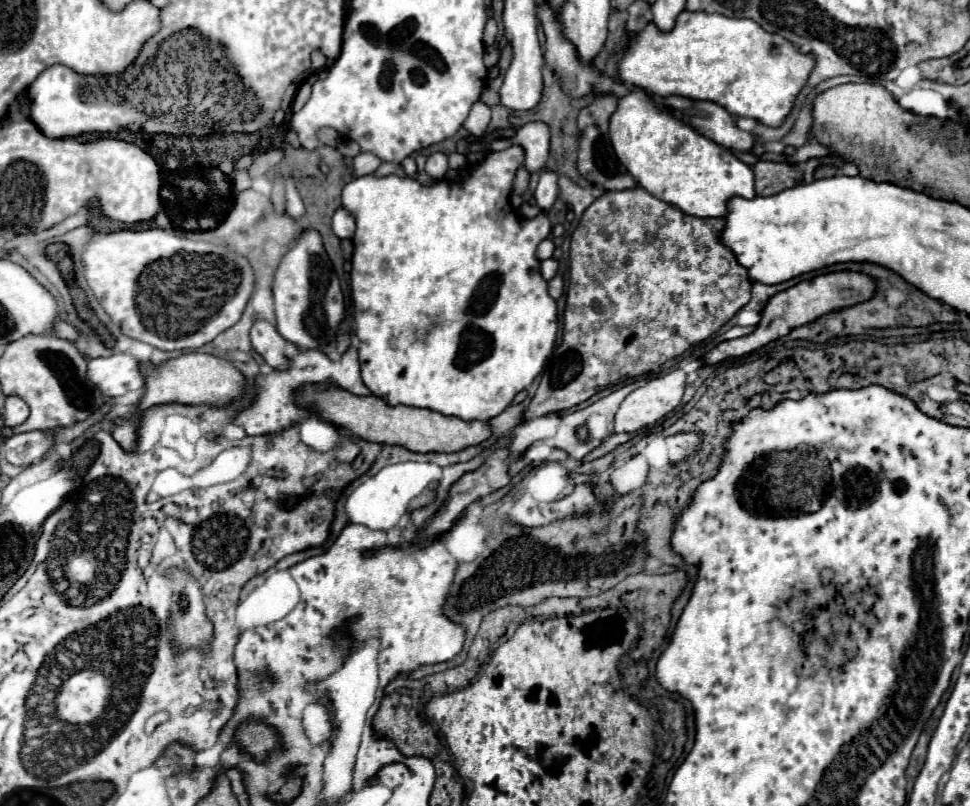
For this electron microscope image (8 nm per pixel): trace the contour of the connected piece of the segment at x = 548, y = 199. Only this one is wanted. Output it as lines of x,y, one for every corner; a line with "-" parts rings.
551,170
539,172
539,186
535,190
535,200
541,210
549,210
553,206
553,202
557,200
557,194
559,194
557,180
559,180
557,172
551,172

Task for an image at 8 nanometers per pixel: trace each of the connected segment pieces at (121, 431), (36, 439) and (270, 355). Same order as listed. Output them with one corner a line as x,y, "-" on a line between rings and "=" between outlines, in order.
185,352
177,358
171,358
159,366
151,362
141,362
141,372
145,376
145,394
139,400
137,412
131,418
125,418
121,424
113,428
113,438
125,448
131,450
135,446
135,426
139,426
139,414
147,406
155,406
159,402
181,402
181,404
211,404
211,406
223,406
231,398
237,398
243,394
243,376
241,372
229,364
223,358
211,356
211,354
197,354
197,352
=
35,430
35,432
25,432
5,438
3,450
9,464
29,466
39,462
51,446
53,446
53,436
49,432
=
255,320
249,332
253,348
263,356
263,360
275,368
275,366
287,366
287,356
285,356
285,340
277,332
277,328
267,322
267,320

